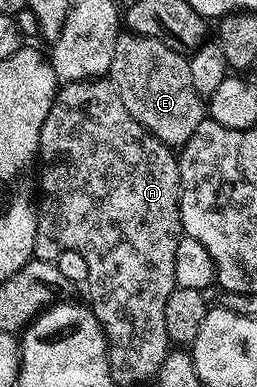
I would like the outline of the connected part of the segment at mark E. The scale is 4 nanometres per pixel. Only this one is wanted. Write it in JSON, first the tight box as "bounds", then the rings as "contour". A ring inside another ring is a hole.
{"bounds":[110,34,206,146],"contour":[[[135,34],[121,35],[118,46],[114,46],[114,62],[110,73],[112,85],[118,90],[126,110],[130,110],[130,118],[134,118],[150,134],[154,134],[161,142],[169,146],[183,146],[198,130],[198,126],[206,118],[206,100],[194,90],[194,81],[190,78],[188,56],[182,52],[170,50],[160,40],[149,36]]]}

